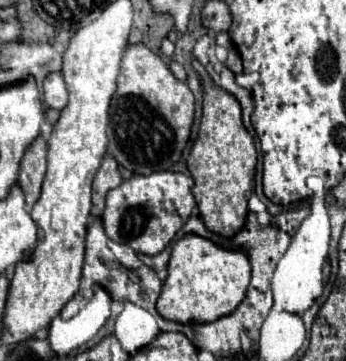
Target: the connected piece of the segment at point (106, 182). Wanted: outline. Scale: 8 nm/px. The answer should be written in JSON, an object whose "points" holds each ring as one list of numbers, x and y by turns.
{"points":[[106,153,102,159,102,167,98,169,98,173,94,177,94,187,92,187,92,195,94,195,92,197,92,203,94,203,92,213,94,215,102,215,108,191,118,187,120,183,122,183,122,175,118,171,118,163,110,153]]}

